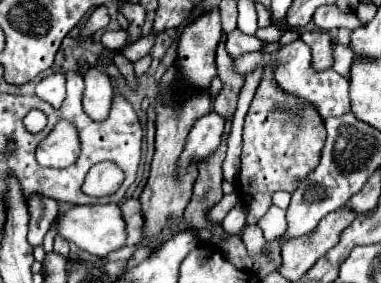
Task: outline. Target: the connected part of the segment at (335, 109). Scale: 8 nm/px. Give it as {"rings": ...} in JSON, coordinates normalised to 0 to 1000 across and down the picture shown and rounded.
{"rings":[[[777,138],[772,152],[740,166],[735,180],[714,187],[714,194],[698,194],[698,187],[651,187],[630,208],[614,216],[619,223],[619,251],[635,258],[646,272],[646,258],[656,258],[661,244],[672,244],[677,230],[688,237],[703,237],[703,230],[724,230],[724,251],[719,251],[719,272],[730,286],[730,300],[772,336],[772,343],[793,343],[798,357],[819,364],[835,399],[845,406],[845,420],[856,413],[887,413],[887,406],[903,406],[919,392],[919,343],[913,343],[913,279],[908,272],[892,272],[877,244],[856,244],[856,251],[829,251],[819,244],[819,180],[814,166],[793,145],[793,138]]]}

